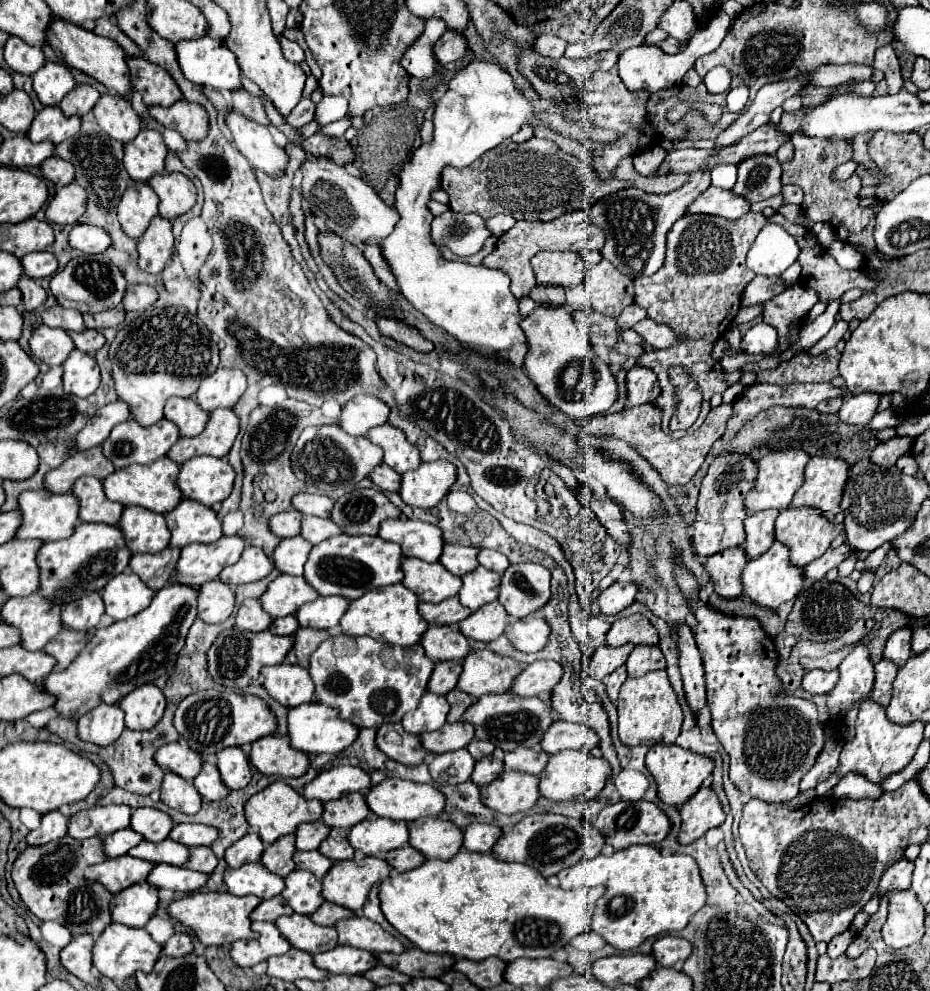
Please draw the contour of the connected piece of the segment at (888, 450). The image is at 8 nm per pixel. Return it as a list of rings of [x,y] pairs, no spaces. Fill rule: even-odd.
[[[900,436],[890,438],[890,440],[878,444],[878,446],[872,450],[870,460],[872,460],[874,464],[878,464],[878,466],[884,466],[884,468],[894,466],[896,460],[898,460],[902,454],[908,454],[908,452],[910,452],[912,442],[914,442],[914,440],[912,440],[910,436],[906,436],[906,438],[900,438]]]

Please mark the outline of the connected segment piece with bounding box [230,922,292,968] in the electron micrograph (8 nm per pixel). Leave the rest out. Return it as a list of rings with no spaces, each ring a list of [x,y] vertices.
[[[252,922],[252,932],[256,938],[238,940],[232,944],[232,960],[242,968],[256,966],[260,962],[266,962],[270,956],[284,954],[292,948],[290,942],[282,938],[274,922]]]

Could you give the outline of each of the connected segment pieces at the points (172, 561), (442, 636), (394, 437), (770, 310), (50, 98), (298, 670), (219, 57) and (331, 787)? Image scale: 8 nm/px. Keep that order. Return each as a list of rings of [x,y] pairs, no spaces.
[[[168,546],[158,554],[134,554],[130,560],[130,568],[134,574],[144,578],[144,582],[152,590],[160,590],[170,582],[178,558],[180,558],[180,550]]]
[[[458,624],[450,626],[430,626],[422,636],[420,644],[426,650],[426,656],[434,662],[440,660],[462,660],[470,654],[472,646],[468,638],[460,632]]]
[[[382,424],[382,426],[376,426],[368,432],[368,438],[382,446],[384,450],[384,462],[394,468],[398,474],[404,474],[408,470],[414,470],[418,468],[422,462],[420,462],[420,452],[416,446],[412,446],[406,438],[404,438],[404,432],[390,426],[390,424]]]
[[[794,284],[764,304],[762,322],[780,330],[780,346],[776,352],[786,350],[786,332],[790,322],[796,318],[804,318],[816,302],[818,294],[814,290],[806,290],[802,284]]]
[[[46,62],[34,76],[34,90],[42,104],[54,106],[58,104],[74,86],[74,76],[68,66],[60,62]]]
[[[282,662],[276,666],[266,666],[262,670],[262,680],[268,694],[288,708],[312,702],[316,694],[308,670],[298,664]]]
[[[198,38],[176,44],[176,54],[184,76],[194,84],[214,86],[218,90],[240,90],[240,66],[224,40]]]
[[[336,766],[318,774],[304,786],[304,798],[316,798],[322,802],[342,798],[350,792],[366,794],[372,788],[370,776],[358,766]]]

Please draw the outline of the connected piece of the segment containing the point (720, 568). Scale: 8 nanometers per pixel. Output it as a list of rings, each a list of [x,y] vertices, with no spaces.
[[[744,548],[722,550],[720,554],[712,554],[704,564],[704,570],[714,580],[714,590],[724,598],[736,598],[742,594],[740,572],[748,564],[748,554]]]

